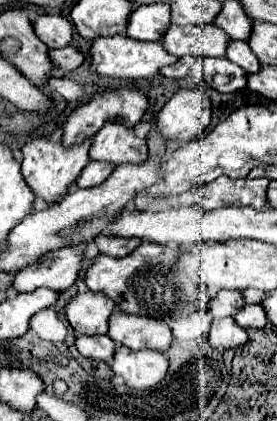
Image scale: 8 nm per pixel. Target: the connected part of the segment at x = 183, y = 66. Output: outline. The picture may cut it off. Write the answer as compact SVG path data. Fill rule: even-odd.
M183 56L183 58L179 58L175 64L163 66L163 68L161 68L161 74L167 76L167 78L183 78L183 76L189 72L189 68L191 68L193 62L195 62L195 58Z

